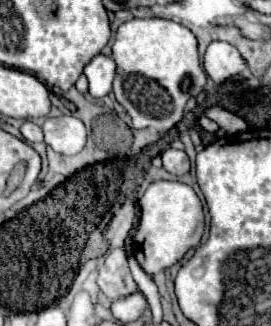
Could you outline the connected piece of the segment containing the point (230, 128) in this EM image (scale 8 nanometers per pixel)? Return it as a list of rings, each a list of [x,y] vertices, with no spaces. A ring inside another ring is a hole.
[[[208,108],[204,114],[208,118],[212,118],[214,122],[218,122],[218,126],[226,130],[226,134],[238,134],[238,132],[244,132],[248,128],[248,124],[242,118],[238,118],[236,114],[228,112],[224,108]]]

